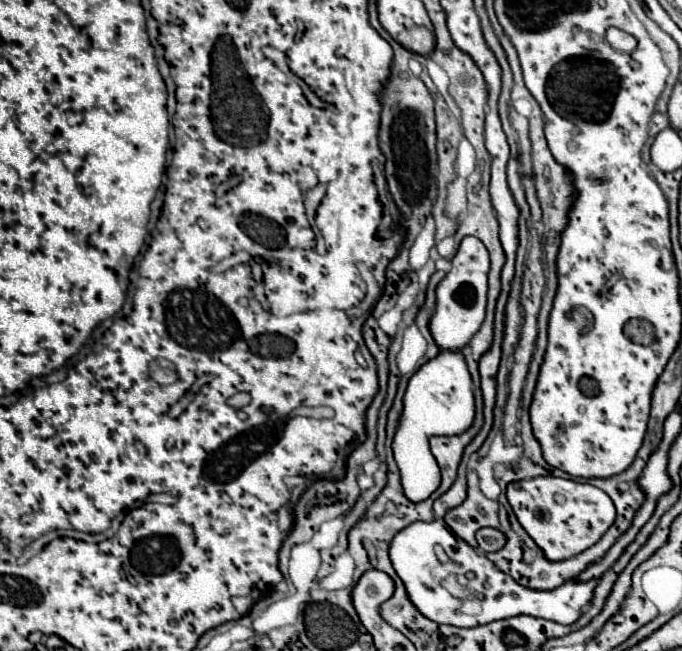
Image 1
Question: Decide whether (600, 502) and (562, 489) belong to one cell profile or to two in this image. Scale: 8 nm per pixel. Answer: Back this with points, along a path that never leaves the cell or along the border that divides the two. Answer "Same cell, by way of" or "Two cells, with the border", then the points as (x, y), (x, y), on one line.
Same cell, by way of (601, 501)

